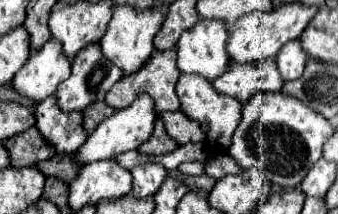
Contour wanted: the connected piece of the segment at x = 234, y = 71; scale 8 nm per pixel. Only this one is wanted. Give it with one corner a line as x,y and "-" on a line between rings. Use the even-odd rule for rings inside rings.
267,59
267,63
255,63
255,67
239,67
231,63
223,77
215,79
215,91
227,97
237,99
239,103
251,101
259,91
277,93
283,87
283,79
275,67
275,61

